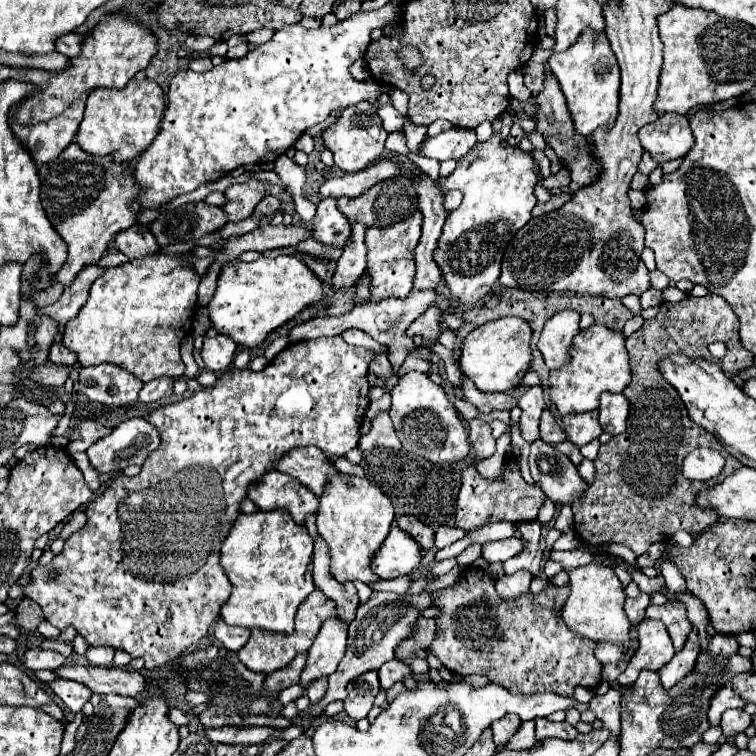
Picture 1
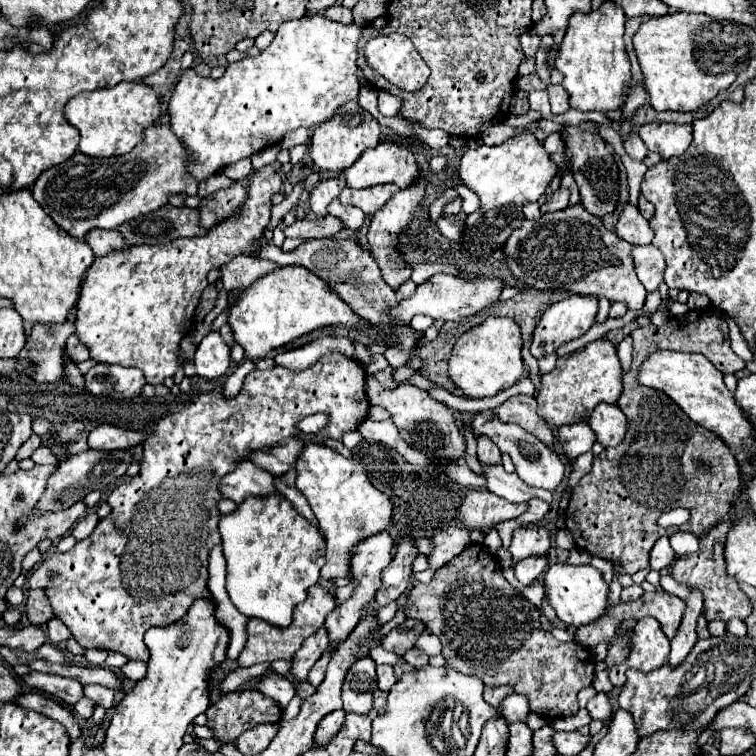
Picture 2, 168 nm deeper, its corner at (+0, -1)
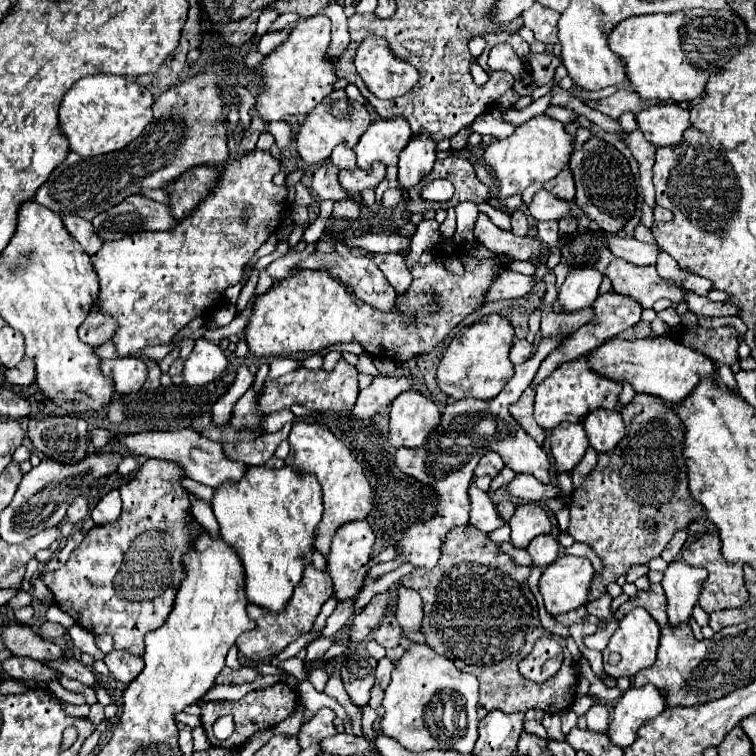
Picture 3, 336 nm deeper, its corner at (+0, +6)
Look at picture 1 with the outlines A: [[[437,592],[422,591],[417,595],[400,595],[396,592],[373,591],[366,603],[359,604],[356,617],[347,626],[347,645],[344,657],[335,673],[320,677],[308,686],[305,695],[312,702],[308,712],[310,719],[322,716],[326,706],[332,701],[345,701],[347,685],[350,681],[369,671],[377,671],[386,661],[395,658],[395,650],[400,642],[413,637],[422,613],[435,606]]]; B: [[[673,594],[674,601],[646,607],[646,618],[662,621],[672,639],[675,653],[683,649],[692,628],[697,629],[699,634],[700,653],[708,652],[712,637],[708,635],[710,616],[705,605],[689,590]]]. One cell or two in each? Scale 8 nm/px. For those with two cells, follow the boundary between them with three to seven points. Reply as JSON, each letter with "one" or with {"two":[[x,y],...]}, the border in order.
{"A":{"two":[[328,677],[327,691],[318,702],[312,704]]},"B":{"two":[[676,600],[679,600],[685,606],[687,618],[693,627]]}}

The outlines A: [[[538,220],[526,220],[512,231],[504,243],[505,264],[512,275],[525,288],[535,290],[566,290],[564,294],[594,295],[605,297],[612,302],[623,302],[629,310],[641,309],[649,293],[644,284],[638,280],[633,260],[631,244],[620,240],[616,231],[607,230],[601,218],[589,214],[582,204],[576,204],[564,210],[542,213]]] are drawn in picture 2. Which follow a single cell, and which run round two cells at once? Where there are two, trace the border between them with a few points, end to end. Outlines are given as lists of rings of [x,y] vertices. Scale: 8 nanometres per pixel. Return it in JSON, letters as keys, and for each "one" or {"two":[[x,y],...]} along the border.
{"A":"one"}

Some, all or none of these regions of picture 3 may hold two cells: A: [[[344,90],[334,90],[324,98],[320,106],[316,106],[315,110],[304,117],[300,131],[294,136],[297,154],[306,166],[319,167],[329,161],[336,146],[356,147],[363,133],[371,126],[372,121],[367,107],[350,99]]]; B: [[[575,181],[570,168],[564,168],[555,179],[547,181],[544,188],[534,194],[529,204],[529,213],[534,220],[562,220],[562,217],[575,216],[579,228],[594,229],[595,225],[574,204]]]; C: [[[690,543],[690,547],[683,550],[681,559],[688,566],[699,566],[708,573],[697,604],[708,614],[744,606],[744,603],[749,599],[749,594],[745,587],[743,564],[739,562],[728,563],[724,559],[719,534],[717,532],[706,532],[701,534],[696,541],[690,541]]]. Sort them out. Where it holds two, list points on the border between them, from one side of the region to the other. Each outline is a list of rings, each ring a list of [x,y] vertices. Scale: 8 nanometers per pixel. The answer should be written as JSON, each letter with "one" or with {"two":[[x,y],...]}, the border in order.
{"A":"one","B":{"two":[[543,188],[564,201],[573,202]]},"C":"one"}

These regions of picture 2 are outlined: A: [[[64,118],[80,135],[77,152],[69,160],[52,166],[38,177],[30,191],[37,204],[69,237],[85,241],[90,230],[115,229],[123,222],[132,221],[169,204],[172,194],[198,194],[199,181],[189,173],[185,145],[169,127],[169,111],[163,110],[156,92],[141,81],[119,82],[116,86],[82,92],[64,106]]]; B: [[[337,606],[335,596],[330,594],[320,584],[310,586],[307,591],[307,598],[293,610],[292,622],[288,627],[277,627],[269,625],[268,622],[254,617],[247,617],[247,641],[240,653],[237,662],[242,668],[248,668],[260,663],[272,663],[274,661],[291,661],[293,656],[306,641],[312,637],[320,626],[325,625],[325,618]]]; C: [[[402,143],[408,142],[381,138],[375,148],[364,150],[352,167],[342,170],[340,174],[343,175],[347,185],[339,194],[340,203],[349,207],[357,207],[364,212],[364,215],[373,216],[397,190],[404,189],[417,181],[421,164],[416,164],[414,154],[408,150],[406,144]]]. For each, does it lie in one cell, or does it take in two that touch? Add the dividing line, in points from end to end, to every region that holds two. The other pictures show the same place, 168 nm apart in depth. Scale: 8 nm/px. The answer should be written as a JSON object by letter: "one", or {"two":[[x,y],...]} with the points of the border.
{"A":{"two":[[162,109],[160,116],[144,132],[142,139],[126,153],[94,157],[77,151]]},"B":"one","C":{"two":[[346,185],[353,188],[368,188],[372,185],[390,183],[395,184],[399,188]]}}

